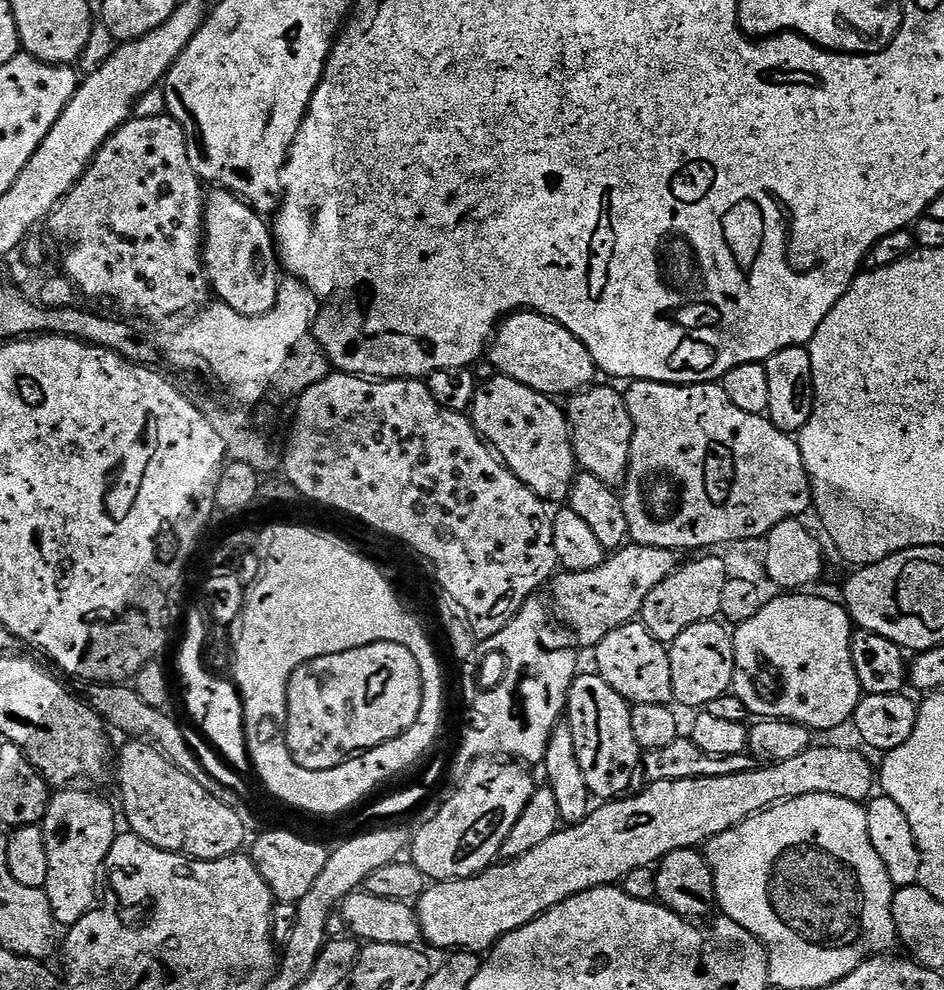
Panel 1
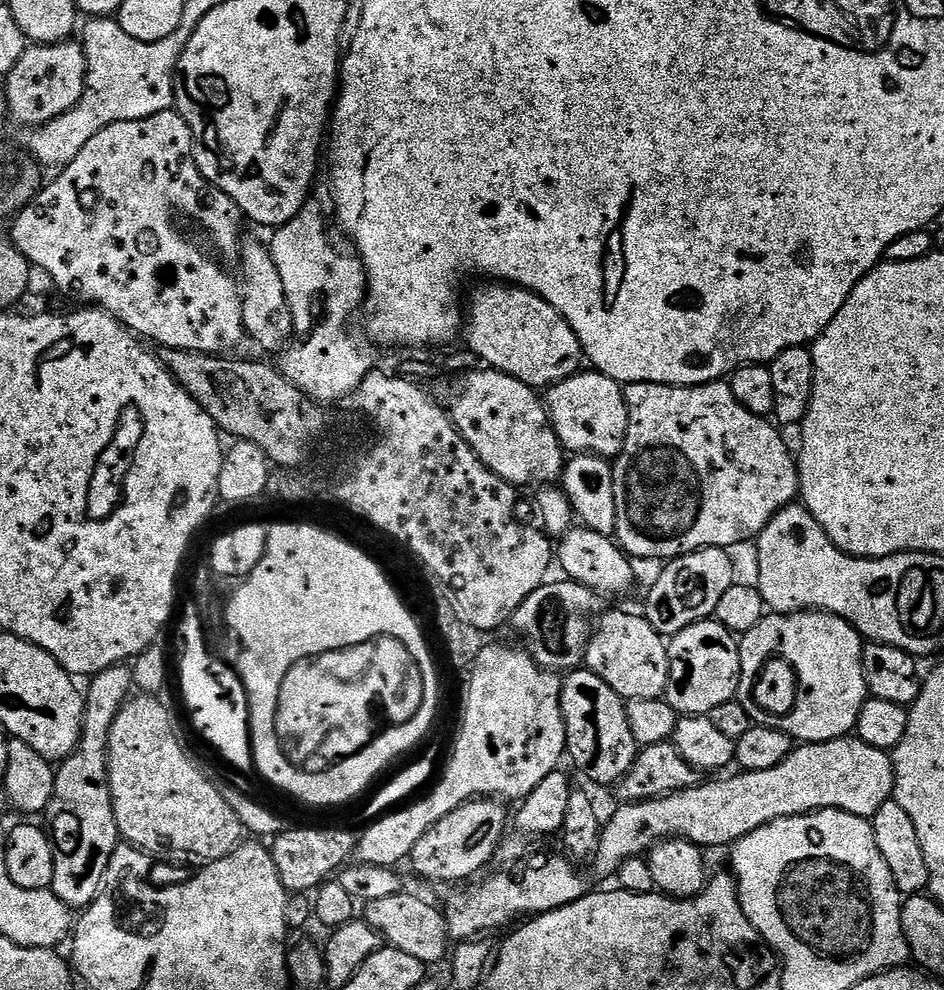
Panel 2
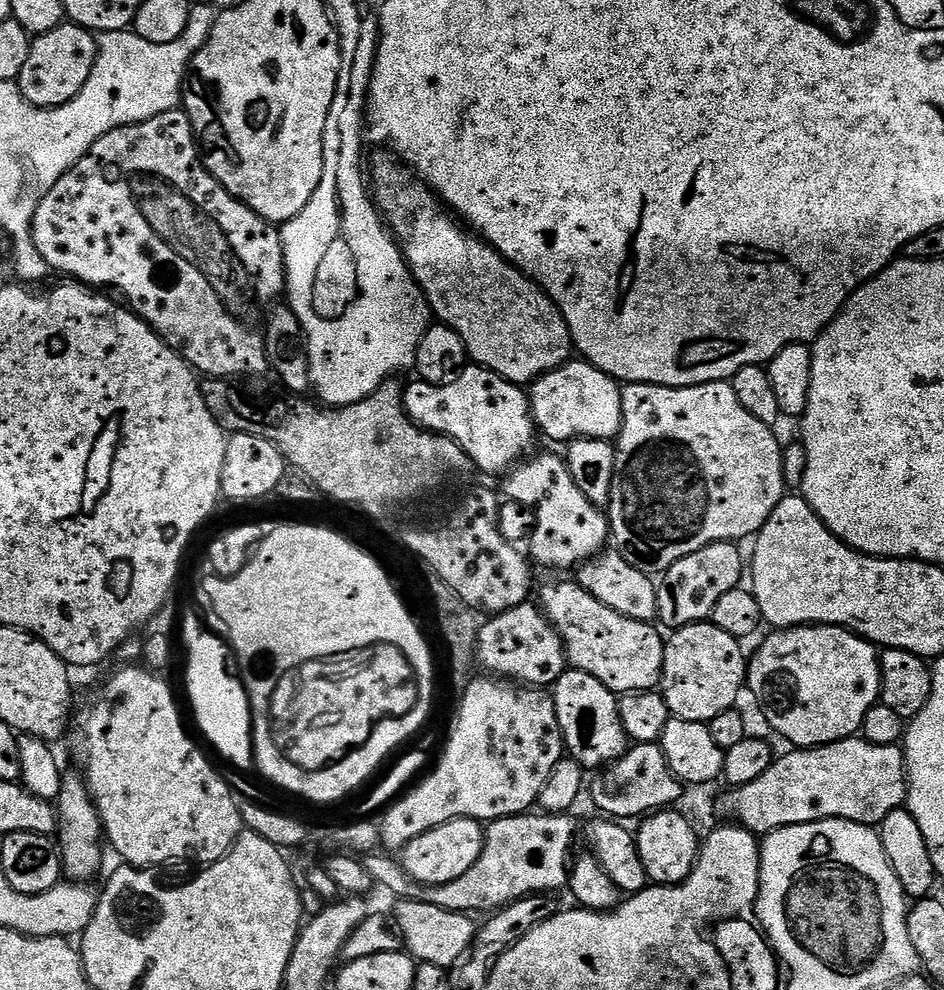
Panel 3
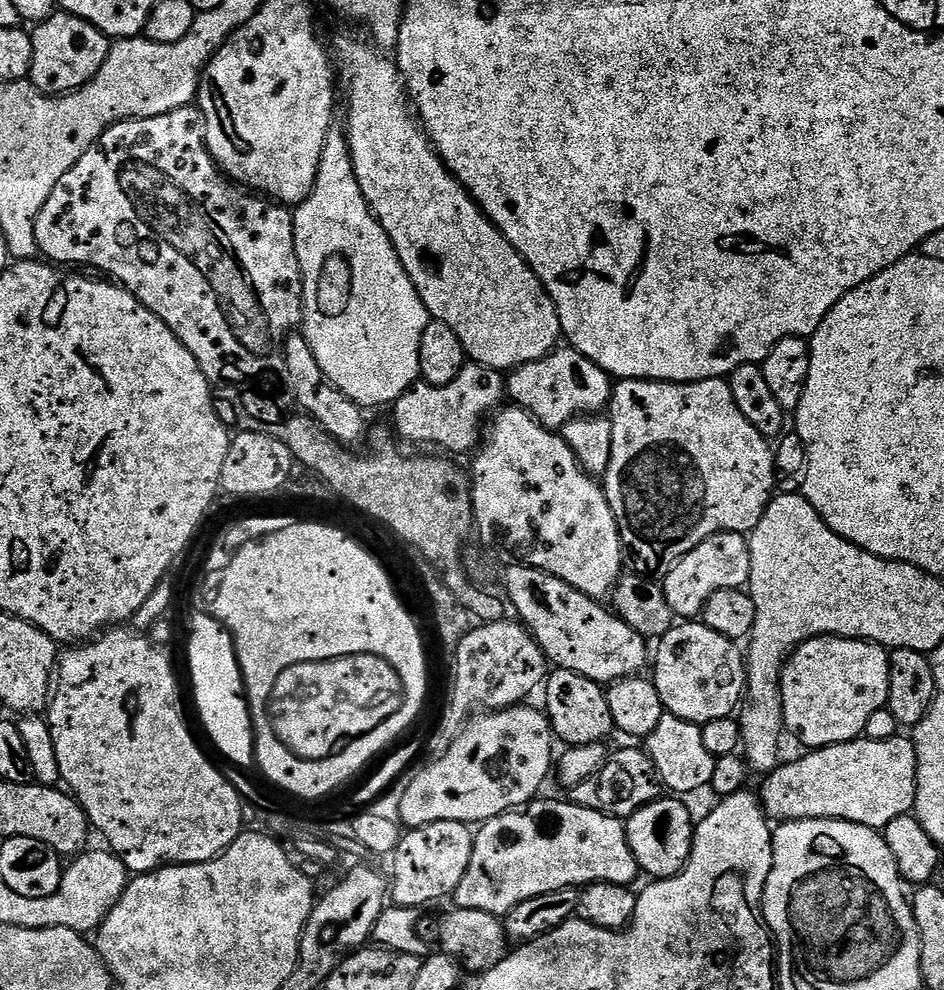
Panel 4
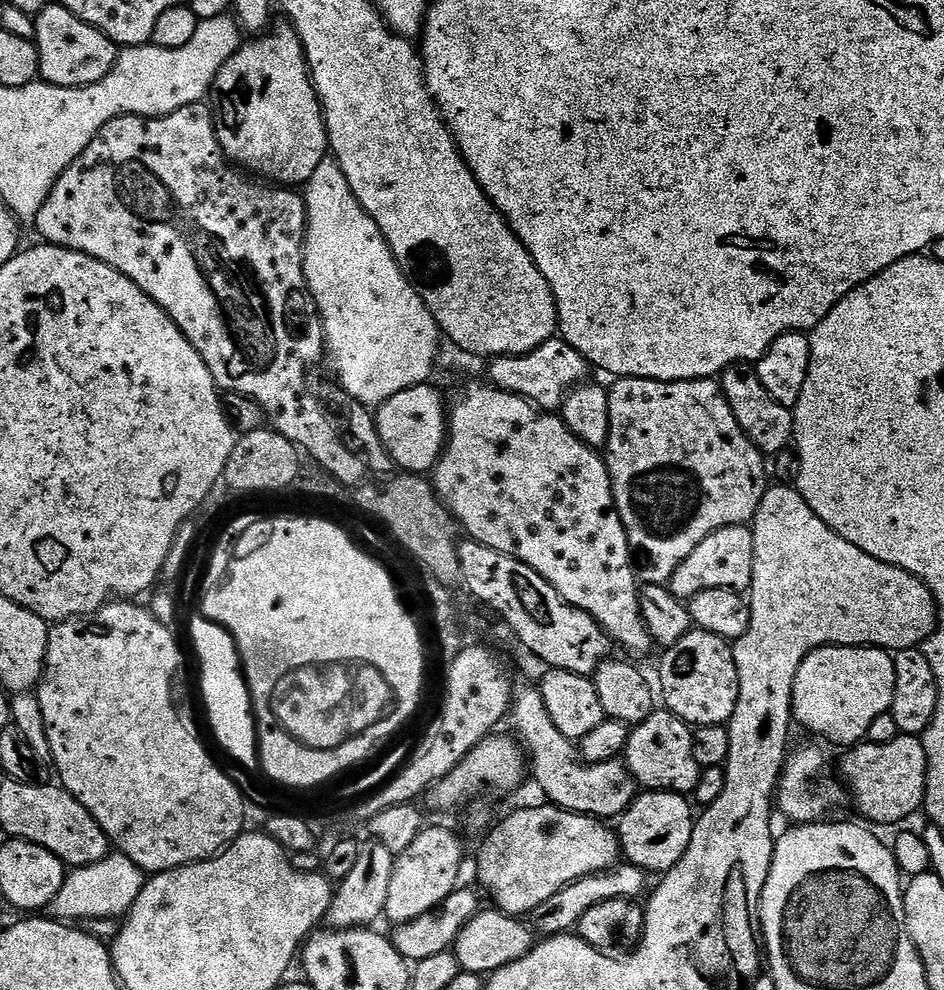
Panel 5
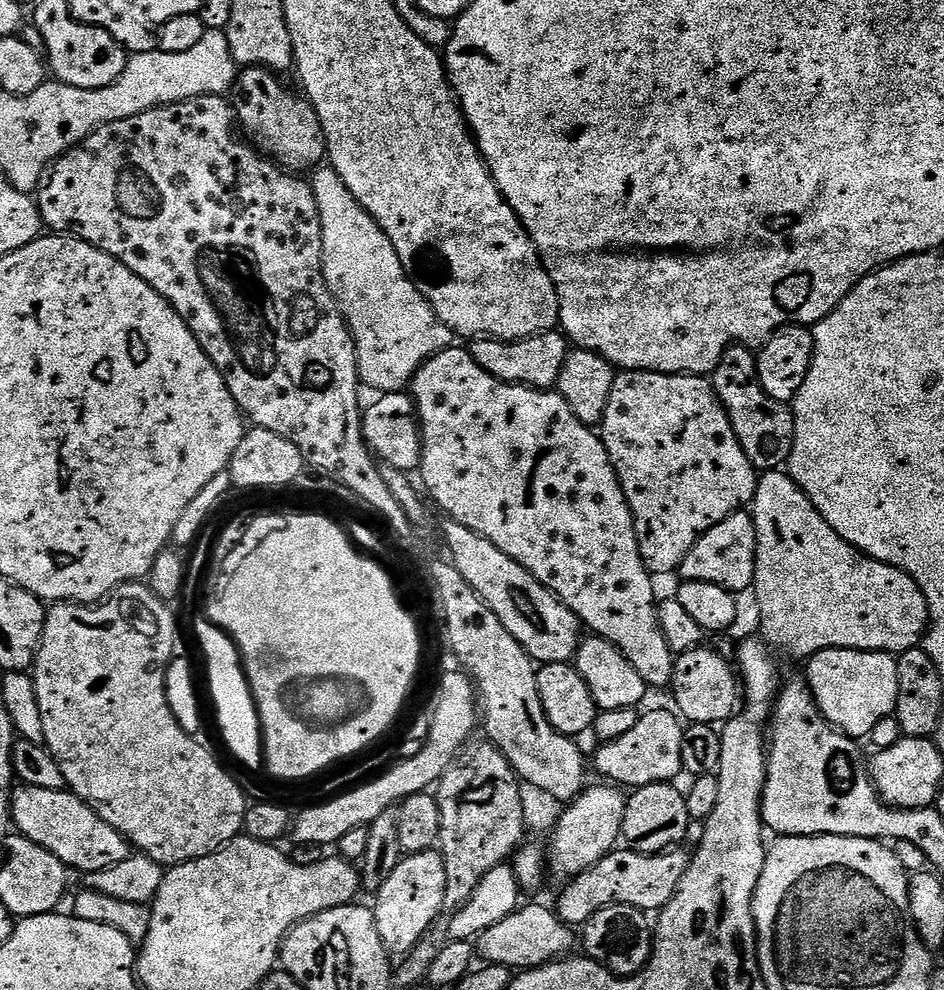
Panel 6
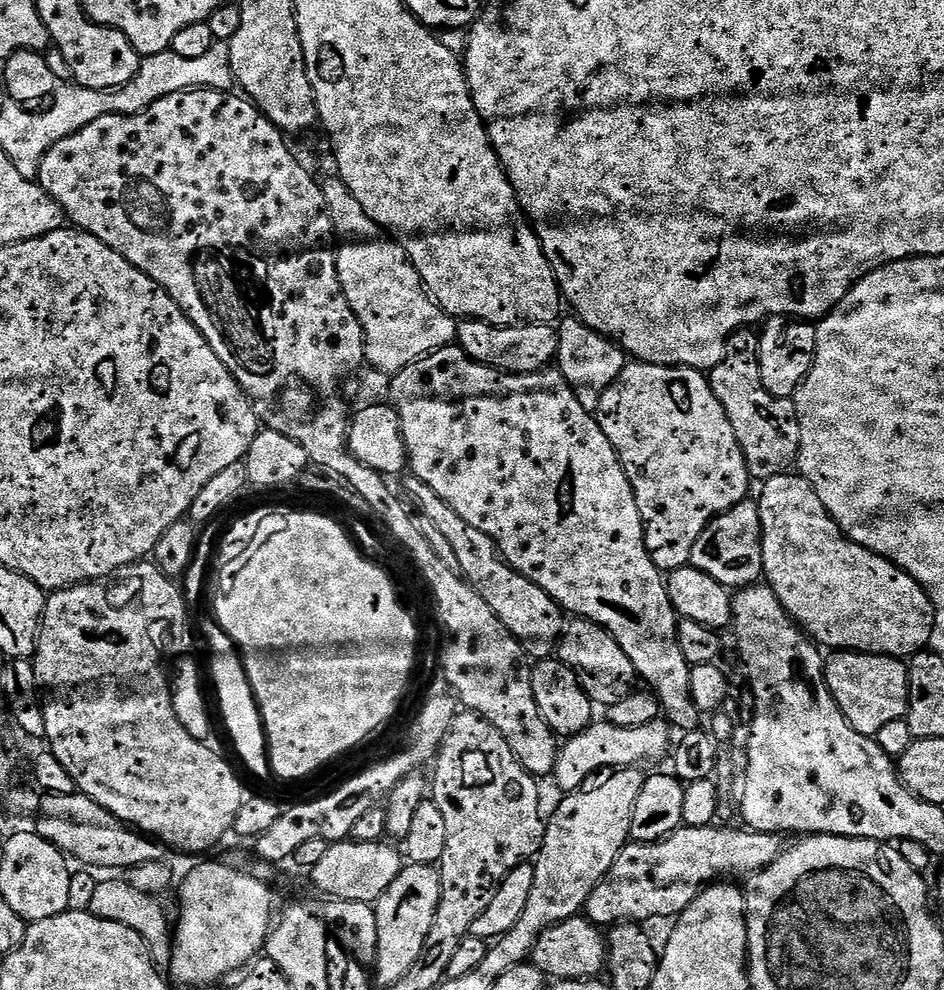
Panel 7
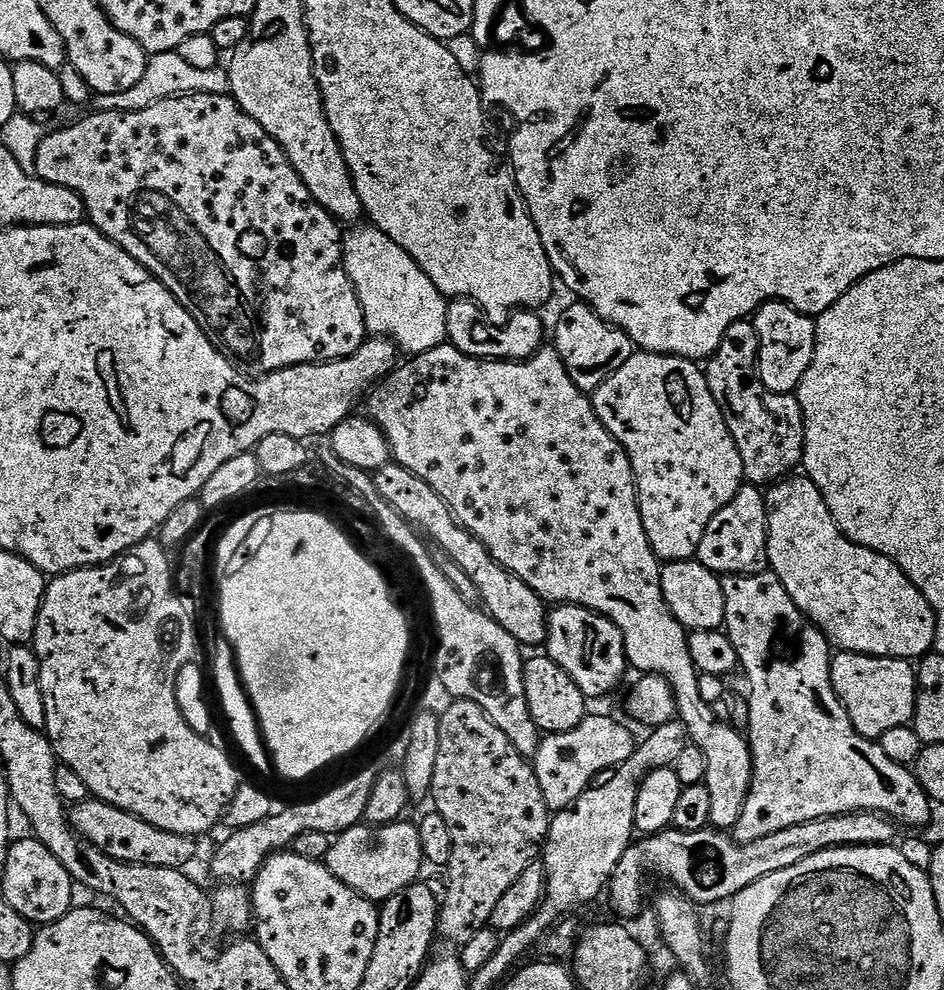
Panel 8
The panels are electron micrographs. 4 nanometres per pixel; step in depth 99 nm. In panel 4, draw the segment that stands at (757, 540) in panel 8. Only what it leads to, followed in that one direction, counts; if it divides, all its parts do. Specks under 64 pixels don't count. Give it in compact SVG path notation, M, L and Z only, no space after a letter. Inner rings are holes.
M719 532L706 538L690 554L674 564L662 578L666 602L676 618L696 618L703 613L710 594L731 588L743 589L750 578L748 536L739 532Z

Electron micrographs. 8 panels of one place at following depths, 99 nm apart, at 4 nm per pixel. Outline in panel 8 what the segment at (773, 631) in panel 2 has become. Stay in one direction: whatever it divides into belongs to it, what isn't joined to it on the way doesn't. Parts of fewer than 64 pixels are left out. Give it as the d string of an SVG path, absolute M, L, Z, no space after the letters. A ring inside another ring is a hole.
M837 651L832 658L832 685L850 718L853 732L860 736L879 741L886 730L894 730L894 726L903 724L911 725L916 709L916 668L909 661L896 660L892 656L864 656L860 652Z

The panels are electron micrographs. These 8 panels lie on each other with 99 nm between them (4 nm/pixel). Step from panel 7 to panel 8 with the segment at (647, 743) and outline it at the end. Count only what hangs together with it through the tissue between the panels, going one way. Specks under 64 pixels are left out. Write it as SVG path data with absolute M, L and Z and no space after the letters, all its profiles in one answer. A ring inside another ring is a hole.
M589 714L581 724L574 726L574 730L553 732L541 739L534 757L534 767L542 798L553 813L563 812L584 791L593 787L599 772L611 773L632 757L638 740L632 737L633 729L625 724L619 724L608 716Z

